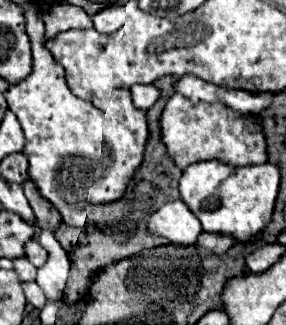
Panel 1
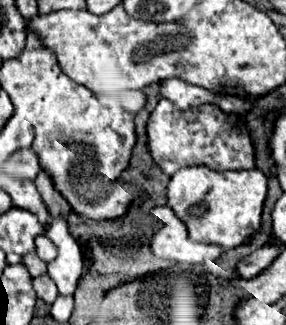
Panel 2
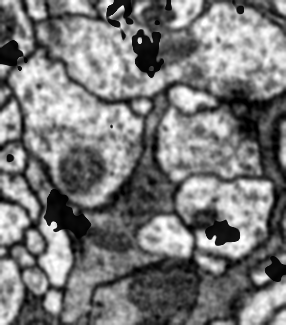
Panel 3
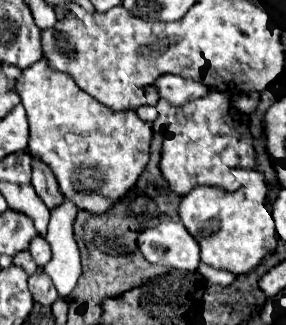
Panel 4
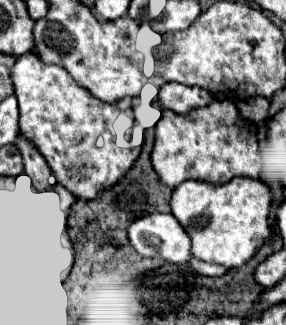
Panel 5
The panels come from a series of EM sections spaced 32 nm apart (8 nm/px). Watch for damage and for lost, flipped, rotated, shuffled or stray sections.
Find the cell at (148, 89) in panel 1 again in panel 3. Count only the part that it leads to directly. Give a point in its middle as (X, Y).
(143, 107)

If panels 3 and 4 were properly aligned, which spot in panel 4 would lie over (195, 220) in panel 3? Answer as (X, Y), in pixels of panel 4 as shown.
(202, 229)

